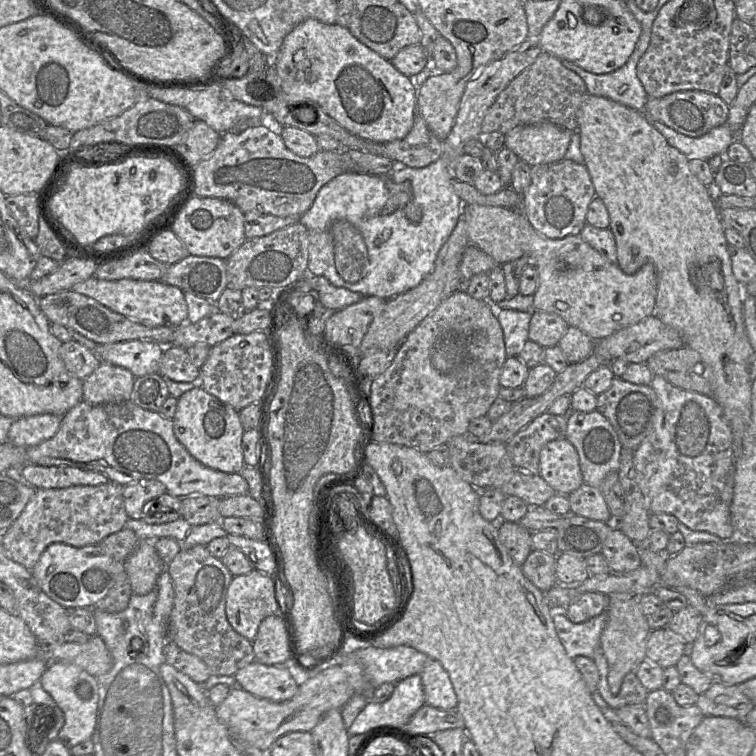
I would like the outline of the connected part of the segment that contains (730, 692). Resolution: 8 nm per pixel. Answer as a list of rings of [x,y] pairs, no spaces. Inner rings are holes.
[[[714,681],[703,694],[698,696],[695,705],[704,716],[730,717],[744,721],[755,707],[738,685],[727,685]]]

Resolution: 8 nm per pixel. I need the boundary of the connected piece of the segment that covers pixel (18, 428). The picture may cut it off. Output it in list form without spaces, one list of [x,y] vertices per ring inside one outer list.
[[[39,414],[17,418],[8,432],[8,440],[15,446],[36,446],[51,437],[58,431],[62,415]]]

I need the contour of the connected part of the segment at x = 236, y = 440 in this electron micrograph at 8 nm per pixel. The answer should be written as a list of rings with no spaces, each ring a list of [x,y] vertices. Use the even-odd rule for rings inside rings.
[[[201,386],[186,391],[177,399],[172,421],[173,432],[177,440],[201,464],[226,473],[239,473],[244,467],[242,436],[245,430],[240,422],[239,411],[207,393]]]

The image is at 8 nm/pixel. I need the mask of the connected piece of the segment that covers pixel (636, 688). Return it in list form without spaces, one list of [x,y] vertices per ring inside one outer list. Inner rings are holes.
[[[598,651],[593,658],[599,672],[597,691],[611,710],[625,705],[645,704],[648,690],[641,684],[635,671],[629,672],[623,678],[620,690],[613,694],[608,684],[609,666],[606,657]]]

